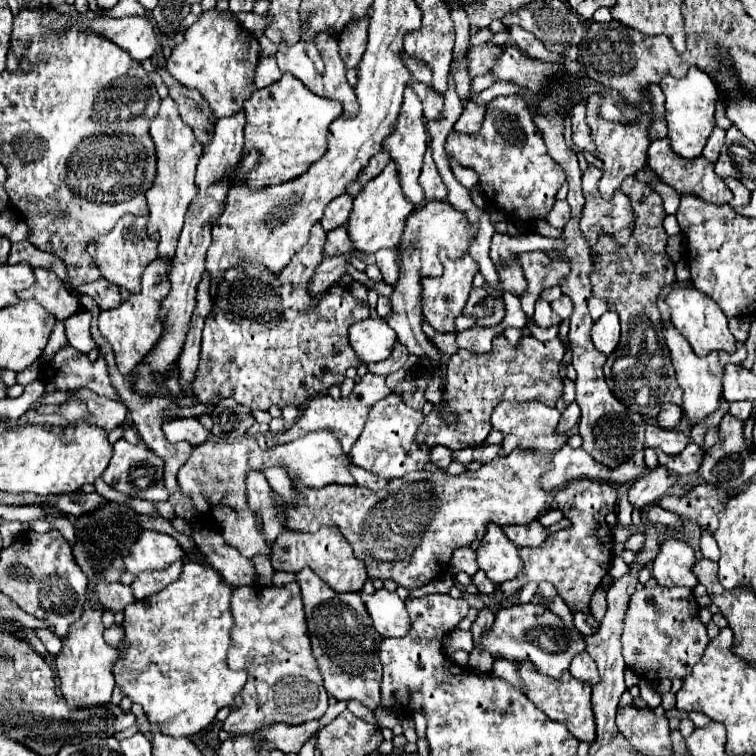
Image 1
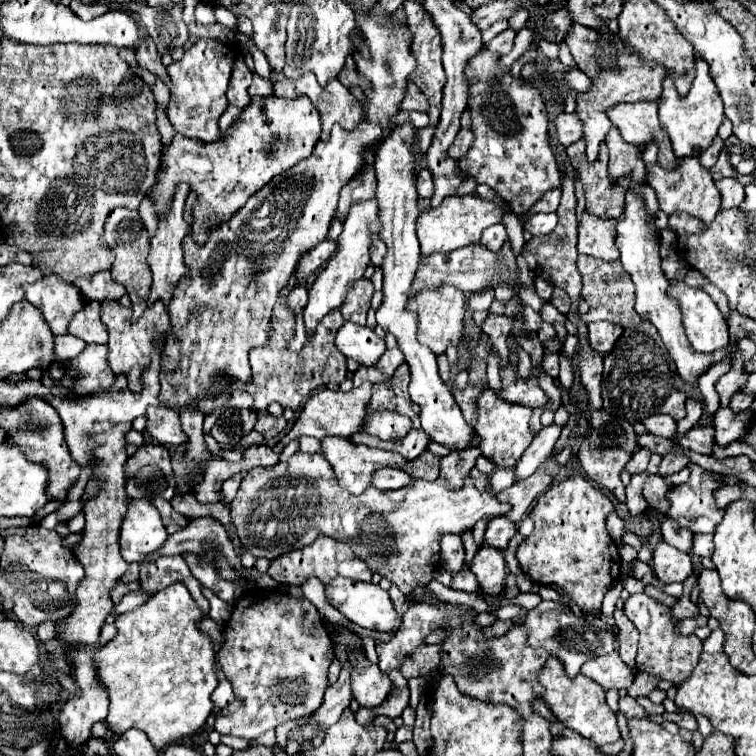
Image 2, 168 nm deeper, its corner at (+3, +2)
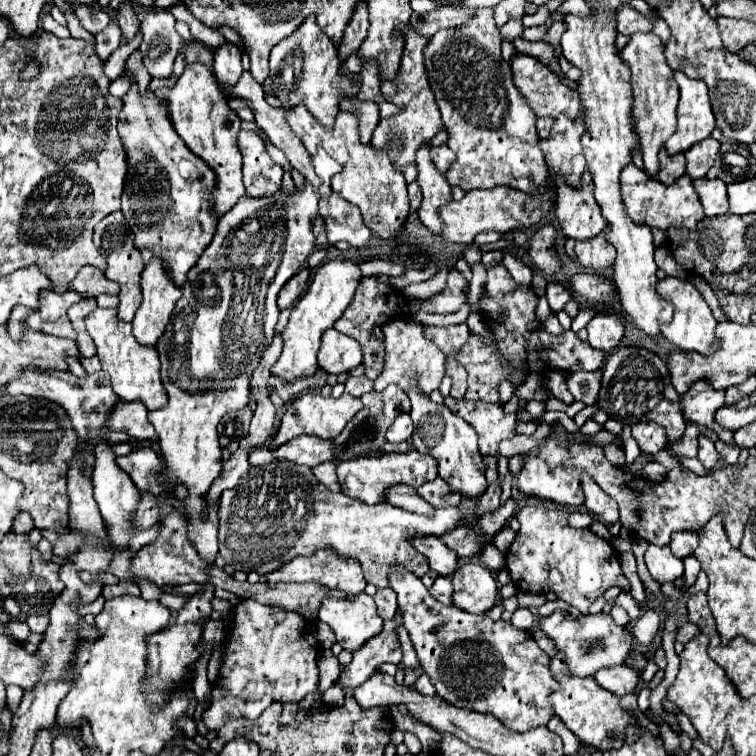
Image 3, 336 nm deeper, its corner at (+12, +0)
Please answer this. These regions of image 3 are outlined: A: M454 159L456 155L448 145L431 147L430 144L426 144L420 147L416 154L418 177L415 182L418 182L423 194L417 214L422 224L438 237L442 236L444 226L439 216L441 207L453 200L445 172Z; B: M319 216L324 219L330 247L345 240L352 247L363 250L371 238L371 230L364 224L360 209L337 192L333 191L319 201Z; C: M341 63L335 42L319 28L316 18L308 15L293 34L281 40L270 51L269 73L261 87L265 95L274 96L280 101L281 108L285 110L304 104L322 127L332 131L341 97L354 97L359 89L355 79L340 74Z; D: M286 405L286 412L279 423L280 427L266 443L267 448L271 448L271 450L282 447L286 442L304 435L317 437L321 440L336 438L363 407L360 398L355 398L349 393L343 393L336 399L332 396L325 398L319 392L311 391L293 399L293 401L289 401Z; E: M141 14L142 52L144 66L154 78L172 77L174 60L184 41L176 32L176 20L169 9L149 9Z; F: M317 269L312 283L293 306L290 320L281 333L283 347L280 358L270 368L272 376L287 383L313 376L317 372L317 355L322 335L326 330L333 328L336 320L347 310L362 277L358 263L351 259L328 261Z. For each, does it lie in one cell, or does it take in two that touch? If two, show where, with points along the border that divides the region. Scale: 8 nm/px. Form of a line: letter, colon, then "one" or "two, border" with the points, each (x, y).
A: two, border (431, 147), (428, 152), (431, 163), (444, 174)
B: one
C: one
D: one
E: one
F: one

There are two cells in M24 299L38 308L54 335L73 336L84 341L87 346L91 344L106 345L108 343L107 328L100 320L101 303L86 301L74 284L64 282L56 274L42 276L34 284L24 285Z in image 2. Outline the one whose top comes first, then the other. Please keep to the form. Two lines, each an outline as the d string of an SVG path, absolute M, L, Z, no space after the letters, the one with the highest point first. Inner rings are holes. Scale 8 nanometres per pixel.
M56 274L24 285L24 299L38 308L54 335L66 336L69 322L86 302L74 284L64 282Z
M86 301L83 308L69 322L68 336L84 341L87 346L106 345L108 332L100 320L100 306L101 303L98 301Z

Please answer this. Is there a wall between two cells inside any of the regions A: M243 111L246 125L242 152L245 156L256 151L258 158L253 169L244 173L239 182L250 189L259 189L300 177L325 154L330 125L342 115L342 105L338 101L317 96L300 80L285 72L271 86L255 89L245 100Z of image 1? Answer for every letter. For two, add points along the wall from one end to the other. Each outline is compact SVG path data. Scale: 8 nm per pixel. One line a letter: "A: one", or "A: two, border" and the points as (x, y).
A: one

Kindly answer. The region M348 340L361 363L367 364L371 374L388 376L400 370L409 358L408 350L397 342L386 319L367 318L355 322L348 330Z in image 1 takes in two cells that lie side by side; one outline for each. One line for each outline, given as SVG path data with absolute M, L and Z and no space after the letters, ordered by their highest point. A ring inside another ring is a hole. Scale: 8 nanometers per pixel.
M369 317L350 326L348 340L361 363L372 366L390 356L397 336L388 327L386 319L375 320Z
M396 341L390 356L386 358L386 360L380 363L373 363L372 366L369 366L367 369L371 372L371 374L388 376L389 374L393 374L400 370L401 366L405 364L408 358L408 350L405 349L403 344Z

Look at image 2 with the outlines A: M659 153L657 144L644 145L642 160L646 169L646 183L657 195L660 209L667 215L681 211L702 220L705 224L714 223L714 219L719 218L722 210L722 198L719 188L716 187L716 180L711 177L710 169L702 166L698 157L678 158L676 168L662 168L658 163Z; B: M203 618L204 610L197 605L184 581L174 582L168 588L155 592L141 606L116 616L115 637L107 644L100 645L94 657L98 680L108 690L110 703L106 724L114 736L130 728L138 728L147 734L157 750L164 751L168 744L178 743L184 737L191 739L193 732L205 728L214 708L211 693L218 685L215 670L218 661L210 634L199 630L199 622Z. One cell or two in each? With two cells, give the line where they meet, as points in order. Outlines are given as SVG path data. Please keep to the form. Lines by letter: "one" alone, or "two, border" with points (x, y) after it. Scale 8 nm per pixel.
A: one
B: one

